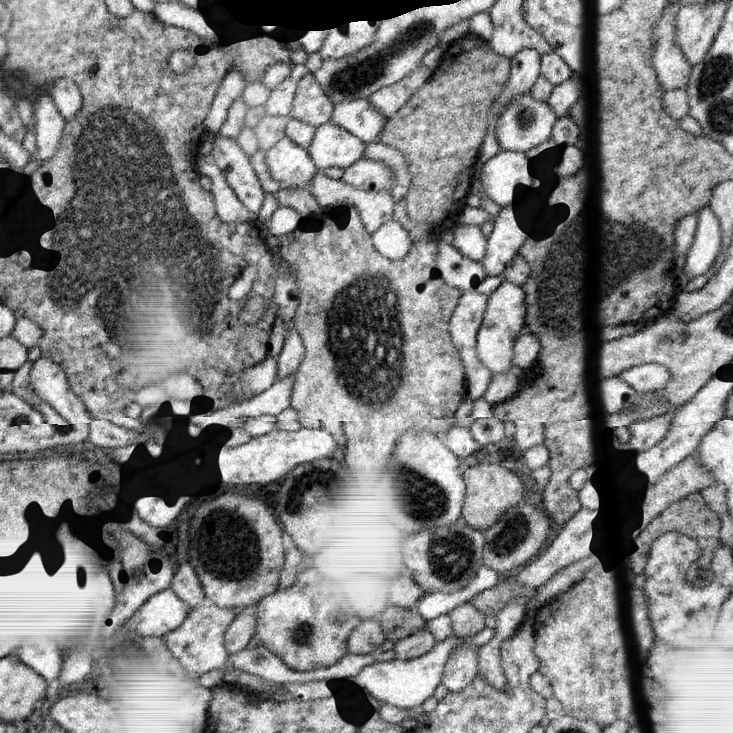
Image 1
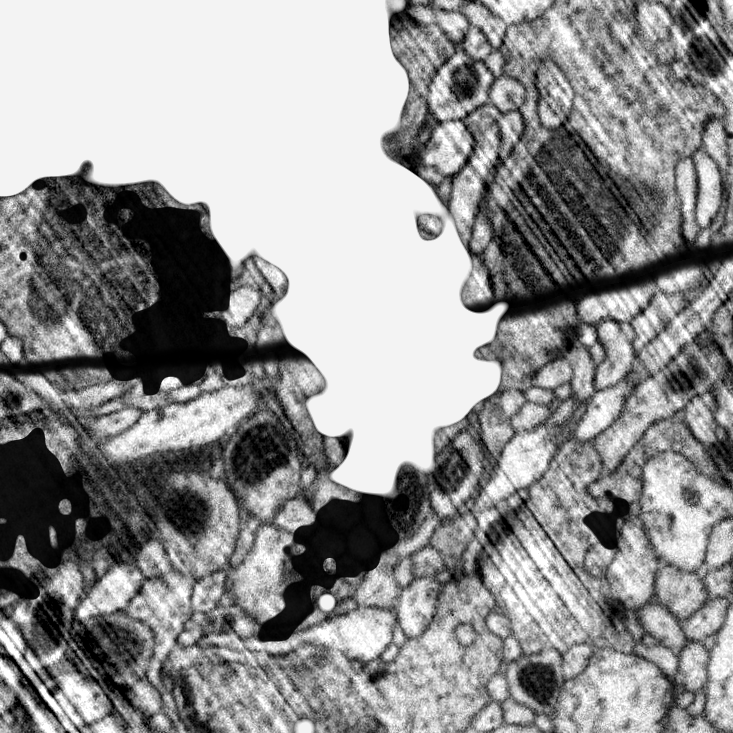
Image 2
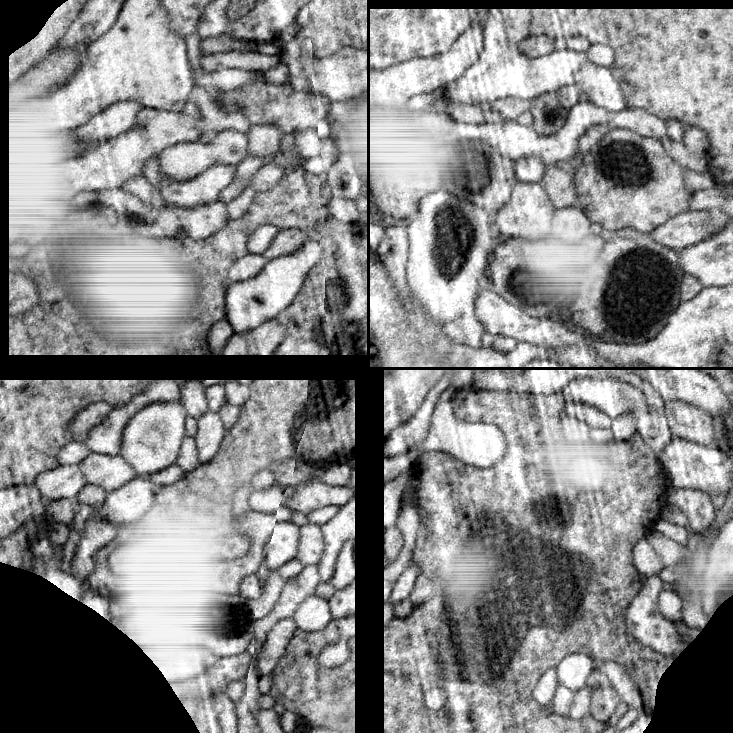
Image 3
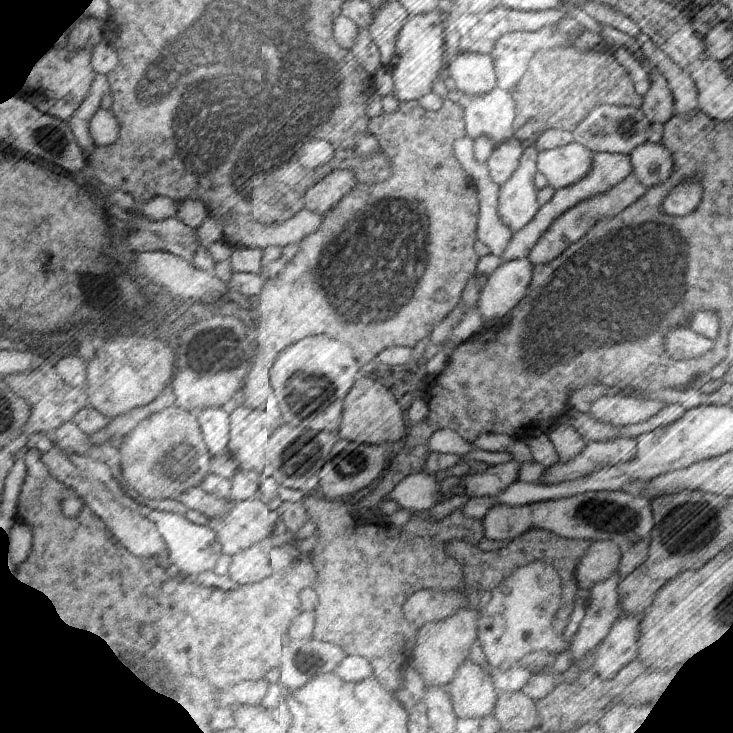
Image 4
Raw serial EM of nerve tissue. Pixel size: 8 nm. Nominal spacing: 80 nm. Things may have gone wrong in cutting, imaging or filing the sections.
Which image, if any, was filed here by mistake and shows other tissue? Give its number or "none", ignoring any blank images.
none

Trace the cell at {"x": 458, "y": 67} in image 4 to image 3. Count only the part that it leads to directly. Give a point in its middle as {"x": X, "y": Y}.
{"x": 279, "y": 540}

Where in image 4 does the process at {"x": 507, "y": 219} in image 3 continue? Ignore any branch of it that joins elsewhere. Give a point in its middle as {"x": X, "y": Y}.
{"x": 255, "y": 440}

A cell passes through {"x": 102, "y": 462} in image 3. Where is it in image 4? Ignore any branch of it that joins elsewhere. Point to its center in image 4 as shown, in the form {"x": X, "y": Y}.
{"x": 619, "y": 130}

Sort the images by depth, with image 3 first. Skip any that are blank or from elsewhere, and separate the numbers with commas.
3, 1, 2, 4

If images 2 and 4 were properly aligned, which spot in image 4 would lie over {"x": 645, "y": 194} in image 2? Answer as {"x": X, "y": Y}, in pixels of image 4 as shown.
{"x": 704, "y": 318}

